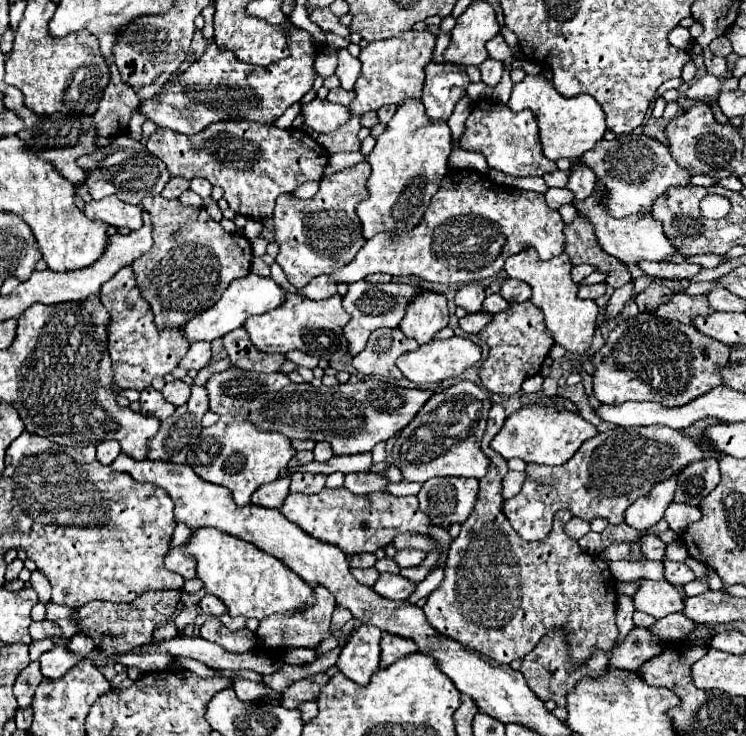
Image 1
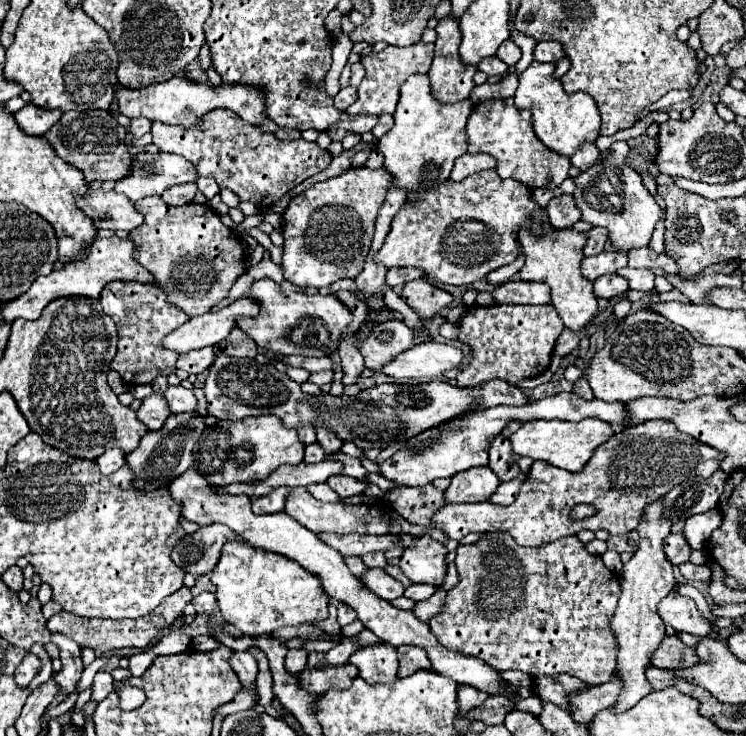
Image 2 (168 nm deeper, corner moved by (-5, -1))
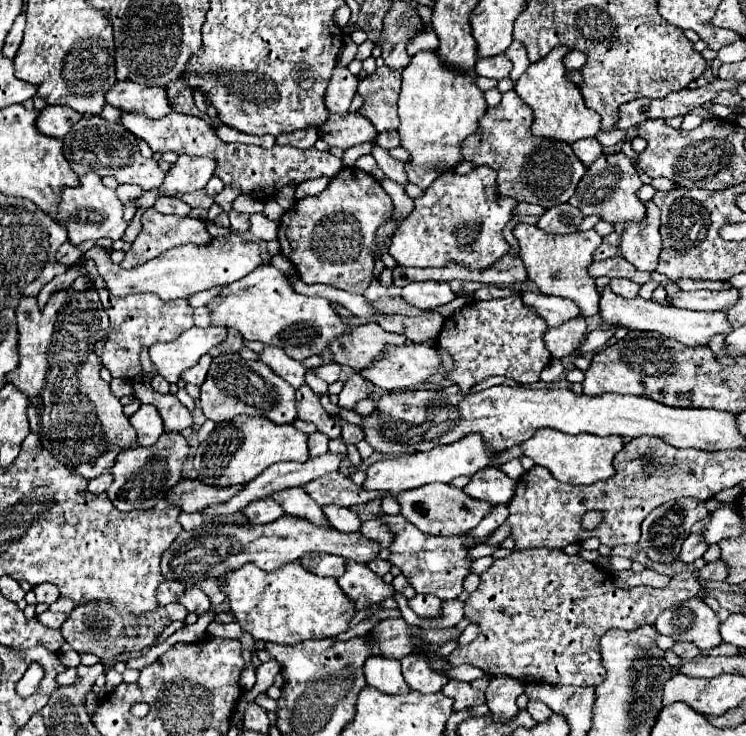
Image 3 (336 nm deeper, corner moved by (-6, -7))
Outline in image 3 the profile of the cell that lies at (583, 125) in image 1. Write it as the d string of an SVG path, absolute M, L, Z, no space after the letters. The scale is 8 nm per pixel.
M555 47L545 59L531 63L529 69L517 79L515 83L515 91L517 95L525 101L525 105L529 105L533 109L535 121L531 125L533 135L537 137L545 137L545 139L559 139L563 143L573 145L579 139L587 139L587 137L595 137L601 125L601 117L599 113L591 111L581 97L581 91L575 83L567 81L565 75L565 65L563 65L563 55L567 53L567 47Z

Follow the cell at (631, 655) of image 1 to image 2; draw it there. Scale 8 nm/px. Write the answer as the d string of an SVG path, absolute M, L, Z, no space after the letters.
M676 635L666 637L658 651L654 653L654 667L660 669L682 669L682 667L694 667L700 661L696 651L688 645L684 645Z

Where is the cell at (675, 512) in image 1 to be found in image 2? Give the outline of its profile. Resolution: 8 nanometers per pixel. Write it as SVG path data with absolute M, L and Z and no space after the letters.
M720 509L698 513L698 515L692 515L690 519L686 519L684 537L688 539L692 549L704 549L710 535L712 535L712 531L718 529L720 525L722 525Z

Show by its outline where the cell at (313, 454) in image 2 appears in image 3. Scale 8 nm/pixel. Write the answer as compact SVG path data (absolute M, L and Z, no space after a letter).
M319 431L311 433L309 435L309 457L319 457L319 455L327 453L327 443L329 443L329 439L323 433L319 433Z

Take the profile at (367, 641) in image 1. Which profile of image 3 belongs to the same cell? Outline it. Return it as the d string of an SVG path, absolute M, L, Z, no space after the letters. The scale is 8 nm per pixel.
M375 655L365 661L363 669L367 683L387 695L401 695L409 691L409 685L401 675L401 663L397 659L385 659Z

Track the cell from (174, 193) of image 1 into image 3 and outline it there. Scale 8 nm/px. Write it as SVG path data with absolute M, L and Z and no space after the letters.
M159 197L153 205L159 213L173 213L173 215L189 215L191 213L191 207L187 207L187 203L179 197Z

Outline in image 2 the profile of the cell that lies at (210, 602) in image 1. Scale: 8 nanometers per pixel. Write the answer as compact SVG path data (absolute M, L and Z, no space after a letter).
M200 593L192 599L192 605L198 613L212 613L216 609L216 595L214 593Z

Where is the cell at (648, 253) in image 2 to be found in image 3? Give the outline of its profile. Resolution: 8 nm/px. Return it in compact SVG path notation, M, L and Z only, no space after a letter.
M653 201L647 205L647 219L643 223L627 223L621 235L621 255L639 271L655 271L661 253L659 209Z

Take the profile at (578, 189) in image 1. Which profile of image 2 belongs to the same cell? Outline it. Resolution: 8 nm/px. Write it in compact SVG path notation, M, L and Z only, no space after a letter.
M582 143L580 149L570 157L570 161L572 161L574 167L578 167L580 171L584 171L584 169L588 169L588 167L592 167L596 163L598 153L600 151L598 151L598 147L594 143Z

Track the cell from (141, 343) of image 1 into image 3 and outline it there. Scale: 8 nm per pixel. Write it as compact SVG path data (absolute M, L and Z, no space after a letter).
M97 285L101 303L109 315L111 331L109 339L103 349L103 365L109 369L111 377L131 381L141 373L141 361L139 353L141 349L151 347L157 341L173 341L183 331L193 327L193 307L187 303L187 299L173 299L163 301L161 297L155 297L153 293L137 293L137 295L125 295L115 297L107 287Z

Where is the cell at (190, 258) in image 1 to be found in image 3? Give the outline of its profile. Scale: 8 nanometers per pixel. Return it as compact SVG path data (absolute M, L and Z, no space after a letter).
M149 207L143 217L141 217L141 233L137 235L137 239L133 241L131 249L127 251L125 259L121 261L123 269L133 269L135 265L143 265L149 259L159 257L163 251L179 247L179 245L187 245L187 243L195 243L195 245L207 245L211 243L211 235L207 231L207 225L203 219L193 219L193 217L179 217L179 215L163 215L157 213L155 207Z

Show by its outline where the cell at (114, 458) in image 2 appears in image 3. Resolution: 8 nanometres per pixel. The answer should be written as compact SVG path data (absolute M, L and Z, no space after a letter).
M103 473L103 475L95 477L95 479L91 479L87 489L89 489L89 493L93 493L93 495L99 495L99 493L105 493L105 491L107 491L107 487L111 485L111 481L113 481L111 473Z

